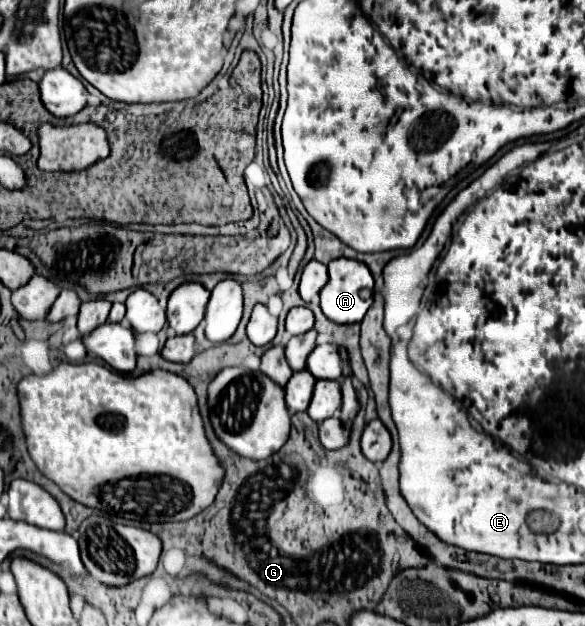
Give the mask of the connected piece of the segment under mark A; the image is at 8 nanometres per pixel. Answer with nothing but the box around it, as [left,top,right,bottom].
[321,258,373,324]

